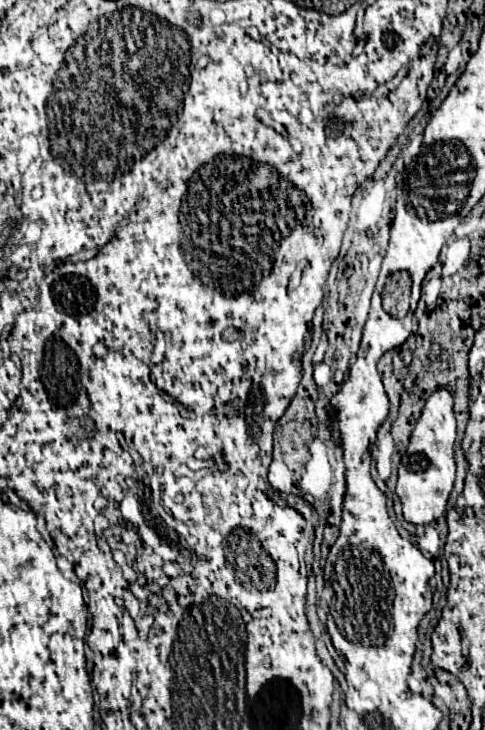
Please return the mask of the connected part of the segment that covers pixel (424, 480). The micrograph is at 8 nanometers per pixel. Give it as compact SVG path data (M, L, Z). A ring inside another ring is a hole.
M437 387L427 399L421 417L411 433L407 455L399 465L397 495L403 503L403 517L413 525L429 525L445 515L446 506L455 481L455 453L453 443L457 439L453 395L445 387Z

